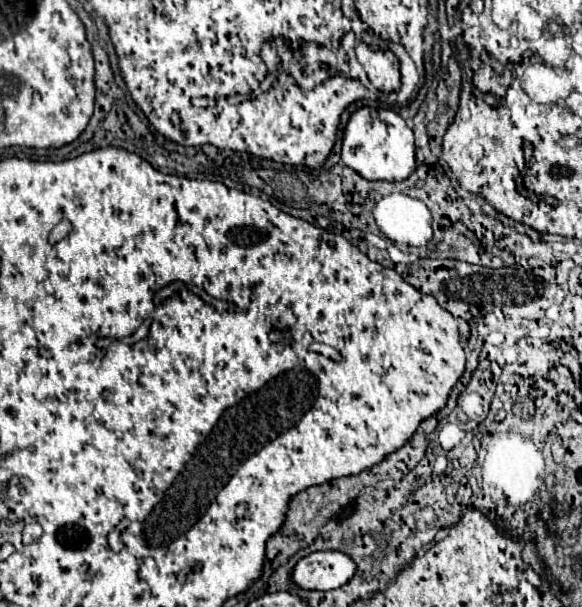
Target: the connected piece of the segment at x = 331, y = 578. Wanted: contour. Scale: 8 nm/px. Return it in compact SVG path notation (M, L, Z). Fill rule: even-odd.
M316 551L300 559L292 581L302 589L330 591L346 585L356 573L356 563L342 551Z

